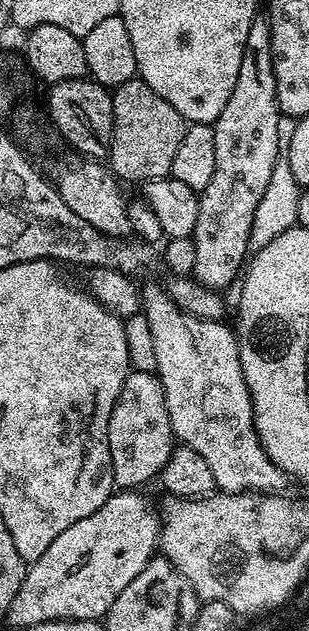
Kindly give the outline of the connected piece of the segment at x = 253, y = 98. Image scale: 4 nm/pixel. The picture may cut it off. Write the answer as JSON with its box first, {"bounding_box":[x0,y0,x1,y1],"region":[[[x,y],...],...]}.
{"bounding_box":[192,18,282,290],"region":[[[257,18],[246,34],[242,50],[242,66],[238,69],[238,82],[234,82],[234,91],[226,101],[222,114],[218,114],[214,130],[214,174],[207,186],[200,191],[198,202],[198,222],[194,222],[192,241],[194,242],[194,270],[192,276],[203,287],[225,290],[237,281],[250,249],[248,239],[254,222],[254,210],[262,202],[262,194],[270,183],[270,174],[274,174],[276,161],[282,156],[282,138],[280,142],[280,120],[282,113],[276,104],[276,79],[270,46],[270,30],[267,19]]]}

